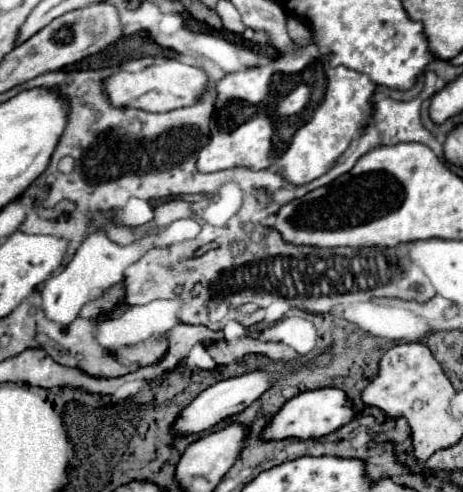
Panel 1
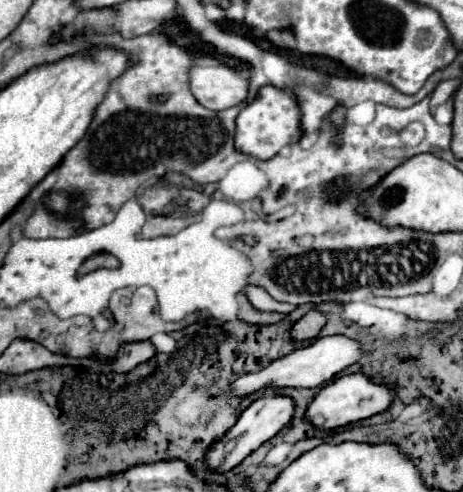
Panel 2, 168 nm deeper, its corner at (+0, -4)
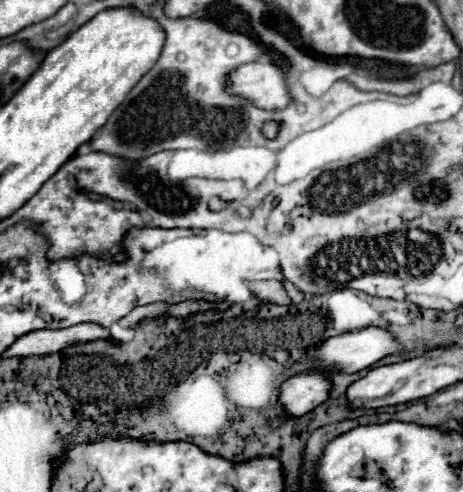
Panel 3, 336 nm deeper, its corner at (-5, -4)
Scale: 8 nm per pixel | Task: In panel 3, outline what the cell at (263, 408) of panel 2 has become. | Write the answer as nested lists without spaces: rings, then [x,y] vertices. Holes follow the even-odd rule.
[[[310,371],[290,377],[282,383],[278,403],[288,417],[304,417],[308,411],[328,399],[330,379],[322,371]]]

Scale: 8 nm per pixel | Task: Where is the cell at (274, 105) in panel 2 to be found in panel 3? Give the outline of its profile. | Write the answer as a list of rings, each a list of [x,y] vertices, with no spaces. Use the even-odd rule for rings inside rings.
[[[270,119],[270,121],[266,121],[264,125],[262,125],[262,135],[266,137],[266,139],[276,139],[276,135],[278,135],[278,131],[280,131],[280,127],[282,127],[282,123],[280,121],[276,121],[276,119]]]

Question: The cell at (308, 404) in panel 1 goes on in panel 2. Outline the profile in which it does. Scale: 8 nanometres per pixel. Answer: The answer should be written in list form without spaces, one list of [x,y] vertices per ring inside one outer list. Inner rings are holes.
[[[363,373],[343,375],[343,377],[337,377],[335,381],[327,383],[325,387],[321,387],[321,391],[315,395],[311,405],[307,407],[307,419],[317,429],[335,429],[335,427],[343,427],[347,423],[367,419],[367,417],[377,415],[381,411],[387,411],[393,401],[395,401],[393,387],[383,385],[383,383],[375,383],[371,377],[367,377]]]

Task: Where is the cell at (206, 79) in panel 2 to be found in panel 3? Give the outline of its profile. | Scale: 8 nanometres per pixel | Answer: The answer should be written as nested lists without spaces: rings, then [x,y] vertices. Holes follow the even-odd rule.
[[[264,54],[228,73],[226,93],[242,97],[260,109],[284,109],[290,103],[290,97],[282,75],[282,69],[278,69],[271,57]]]

